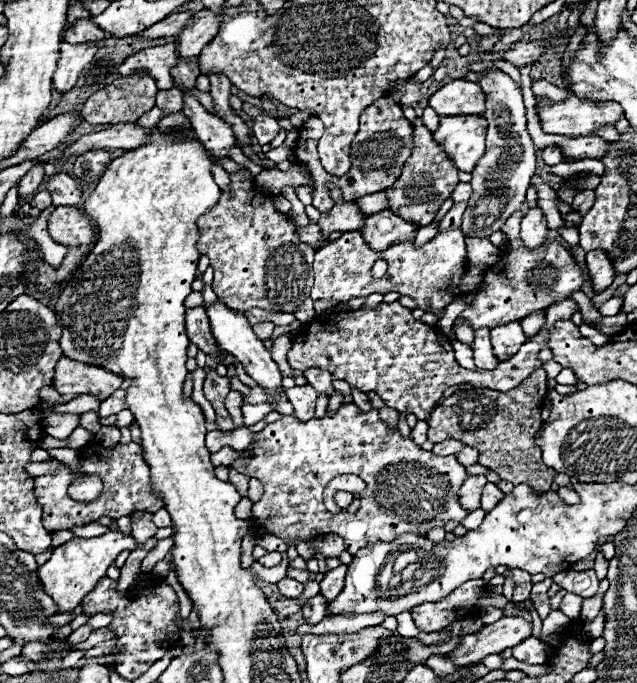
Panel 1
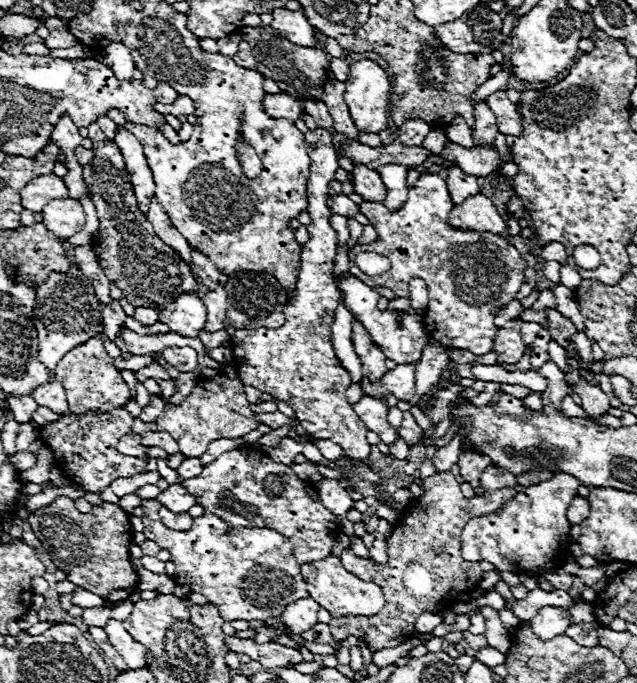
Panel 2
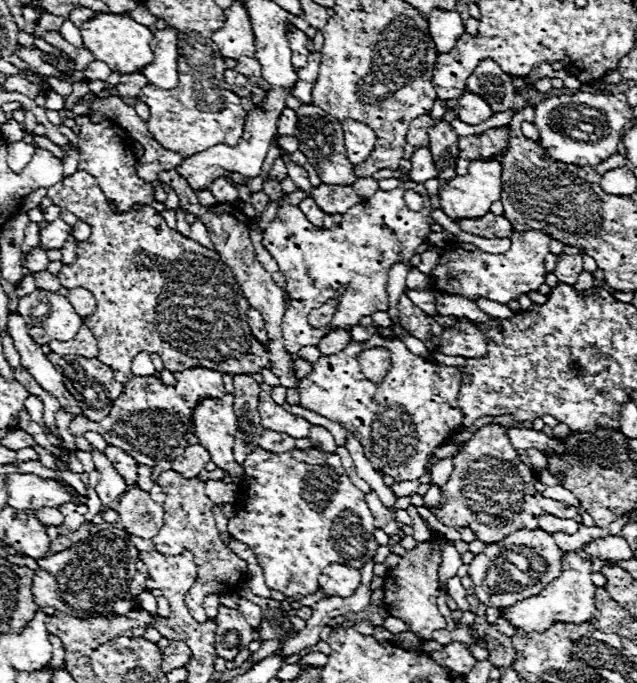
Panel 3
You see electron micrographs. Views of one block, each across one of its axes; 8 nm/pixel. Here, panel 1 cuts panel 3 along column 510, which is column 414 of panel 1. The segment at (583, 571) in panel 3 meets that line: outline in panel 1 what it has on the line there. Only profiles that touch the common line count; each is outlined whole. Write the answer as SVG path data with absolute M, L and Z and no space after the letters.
M470 580L462 586L458 586L452 594L438 602L424 602L414 606L412 620L422 632L440 632L452 622L480 616L478 598L488 590L488 582L484 580Z

